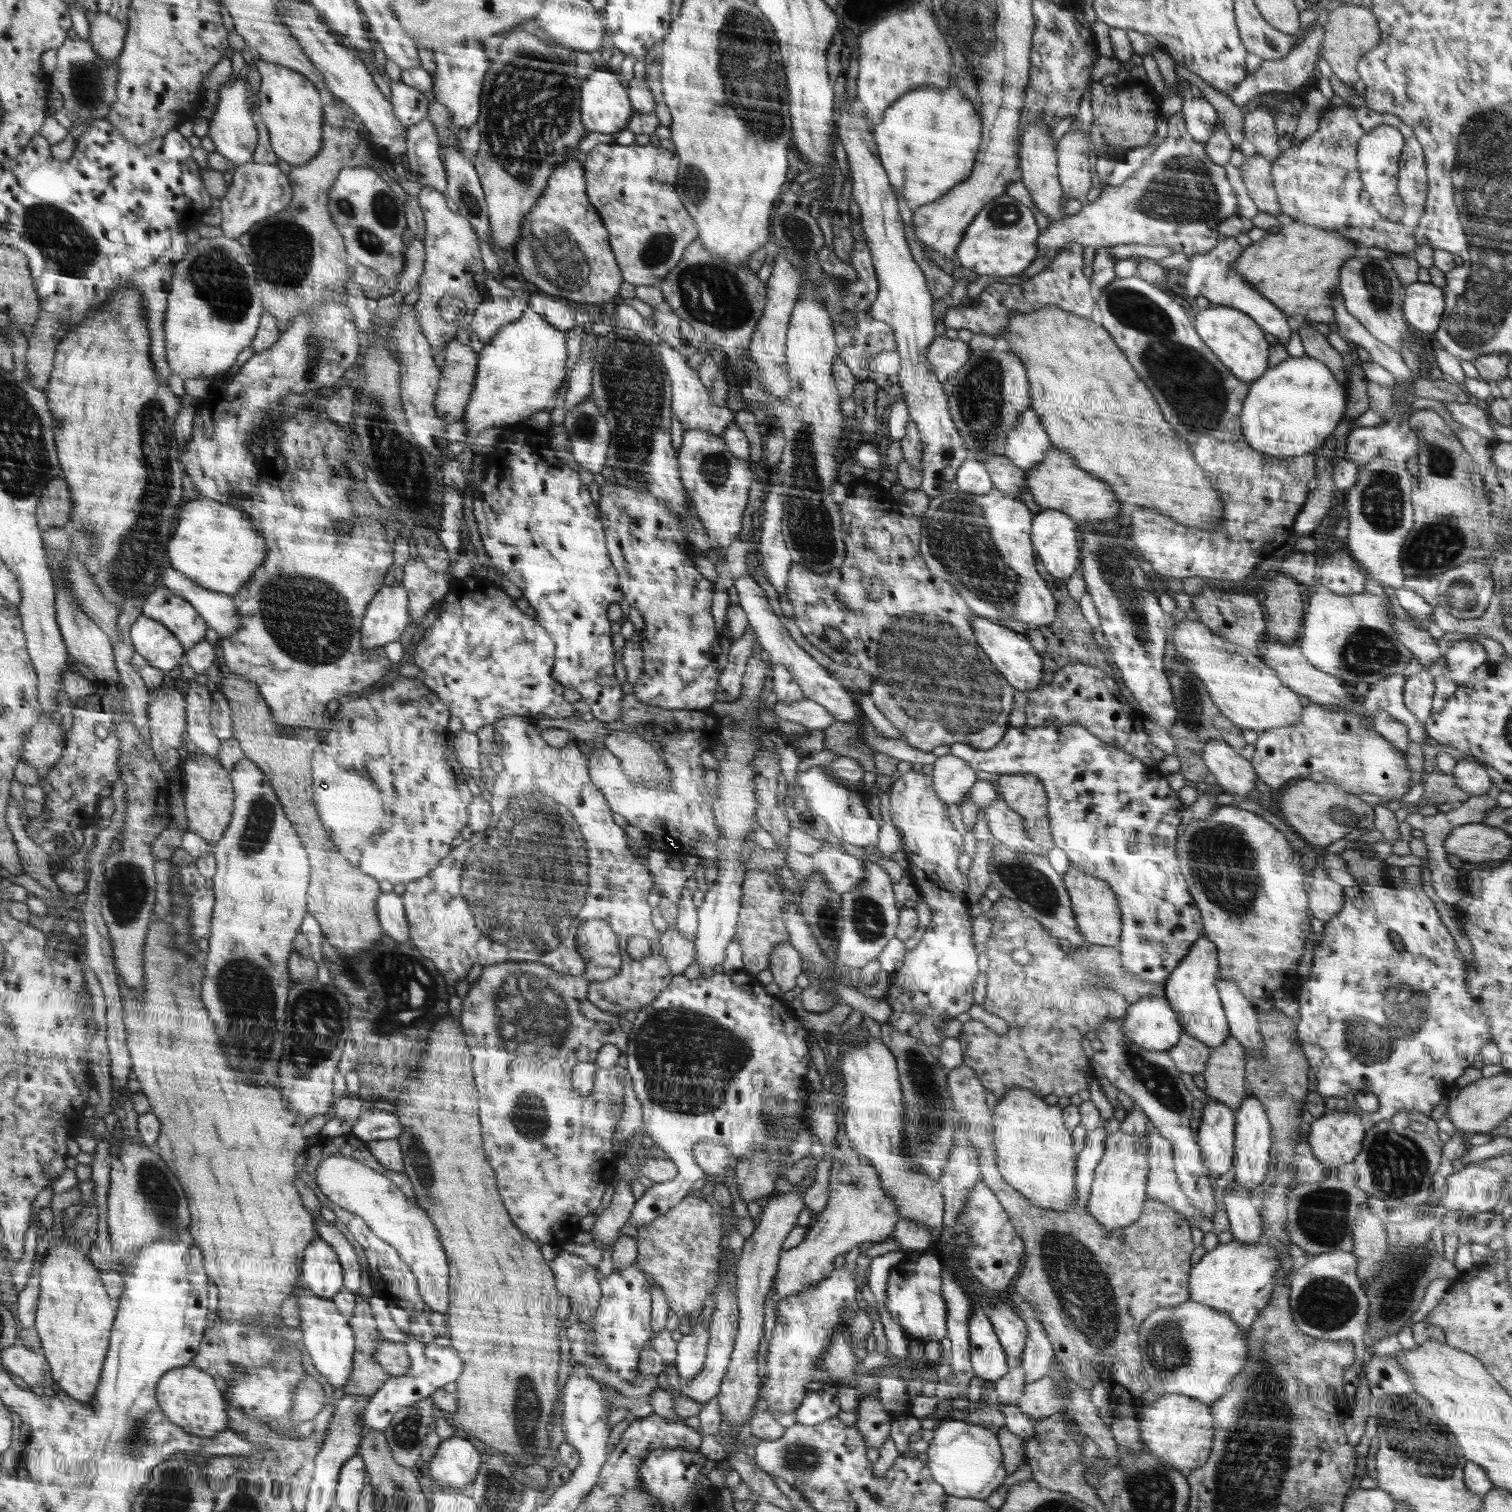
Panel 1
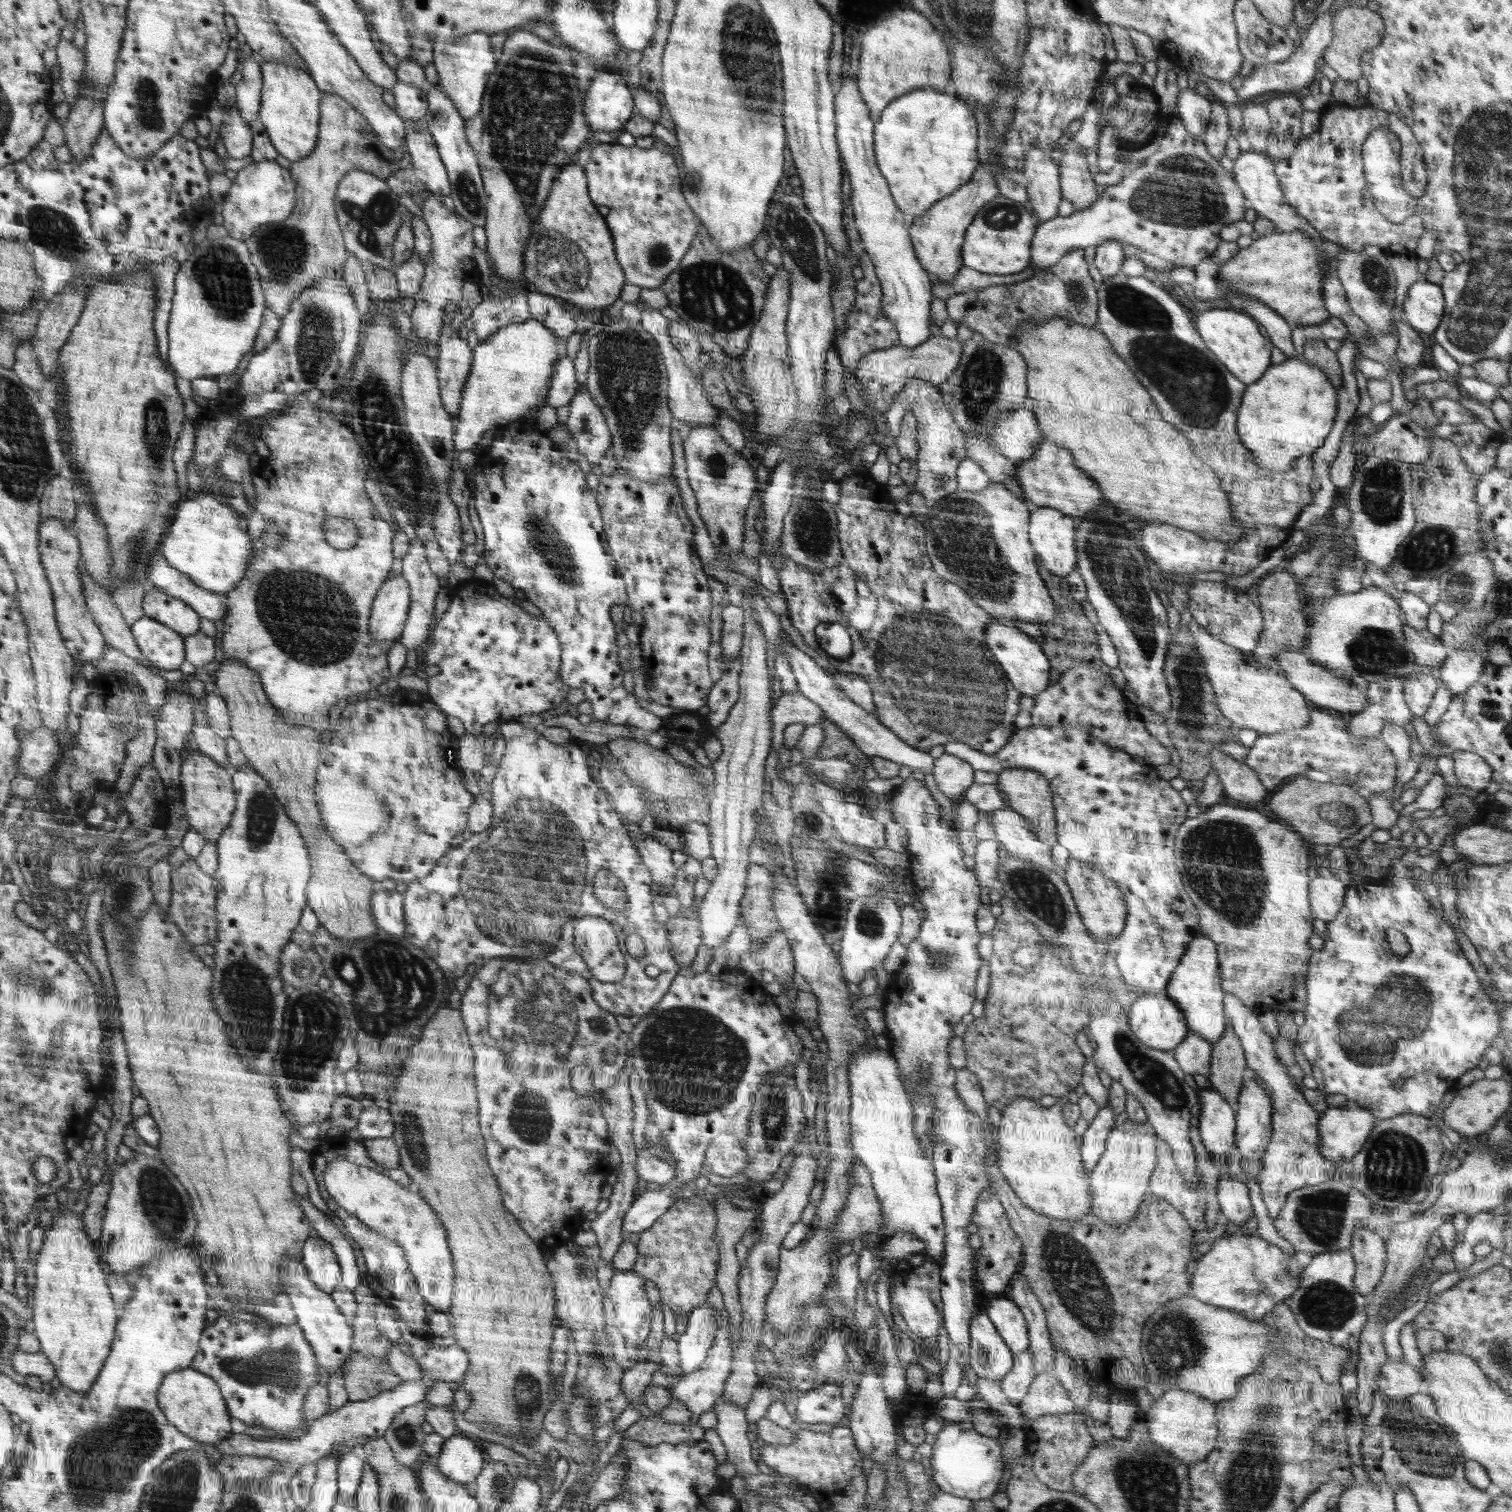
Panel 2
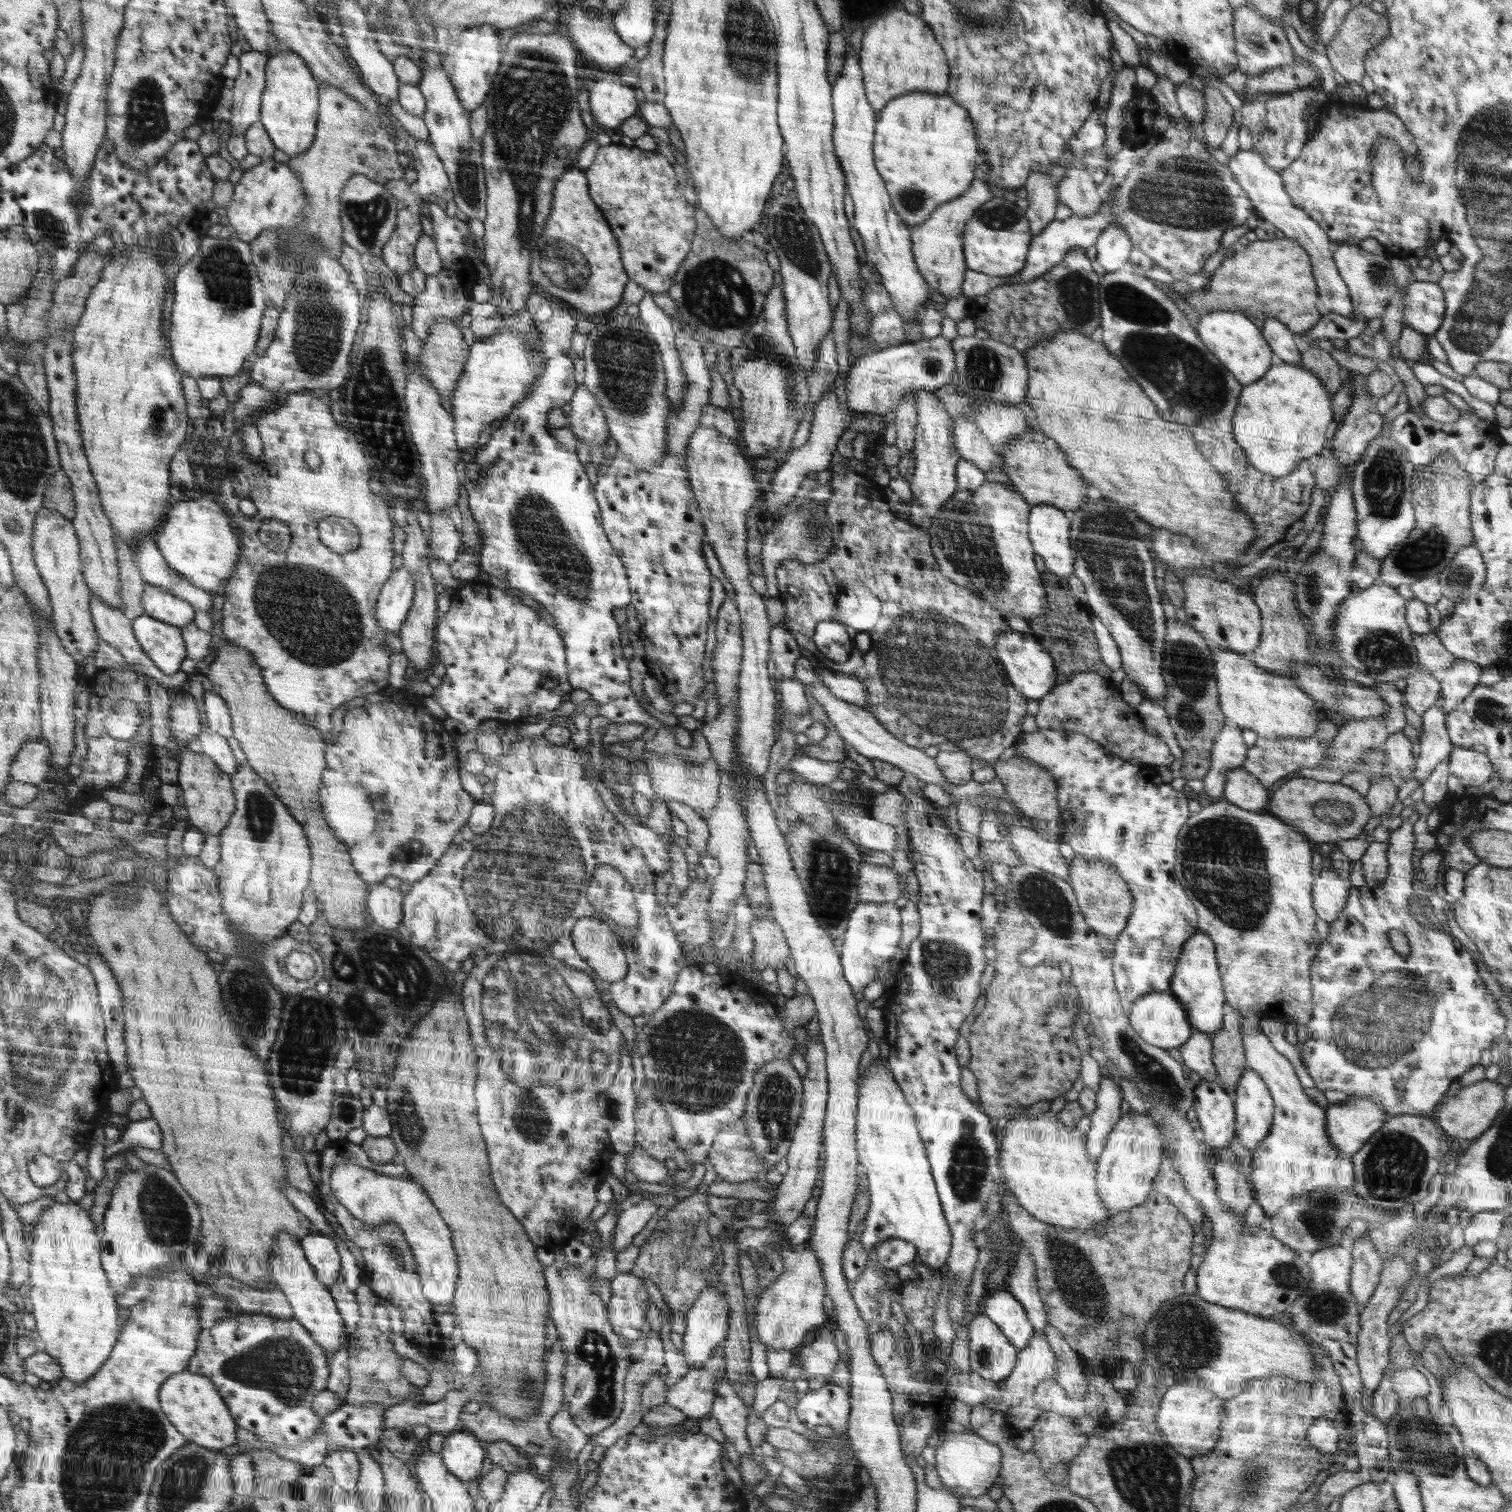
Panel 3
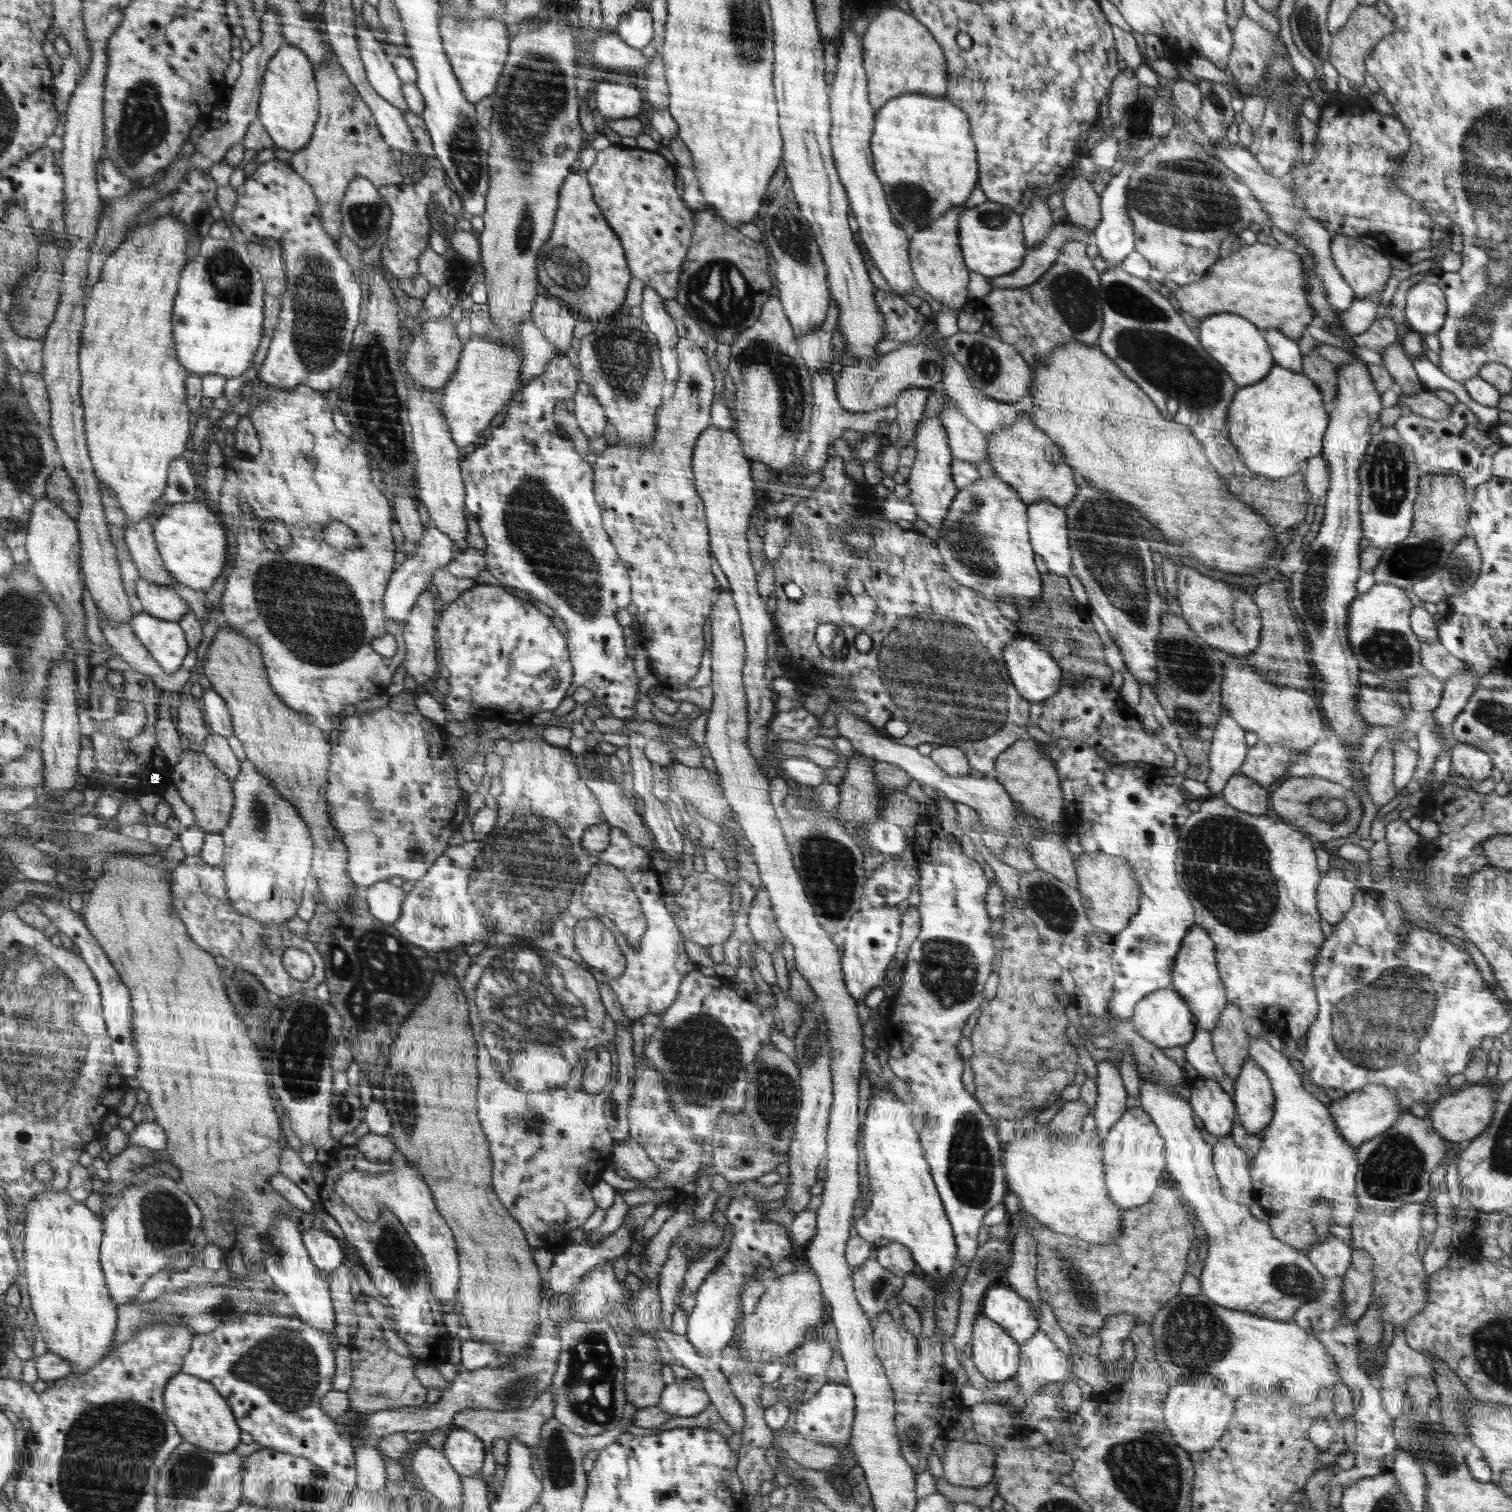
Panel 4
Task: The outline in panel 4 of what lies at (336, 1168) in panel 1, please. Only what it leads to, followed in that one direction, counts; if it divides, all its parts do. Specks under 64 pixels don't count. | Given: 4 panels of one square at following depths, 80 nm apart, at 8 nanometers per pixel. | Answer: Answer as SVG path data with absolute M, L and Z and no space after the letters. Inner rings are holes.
M404 1159L402 1166L394 1167L388 1172L372 1176L368 1172L351 1170L343 1172L334 1183L334 1191L343 1197L343 1201L356 1211L356 1214L367 1221L375 1221L384 1210L395 1214L407 1229L415 1246L422 1254L427 1265L428 1276L432 1278L431 1293L436 1300L452 1300L458 1292L458 1254L450 1228L444 1218L438 1214L432 1194L420 1173Z

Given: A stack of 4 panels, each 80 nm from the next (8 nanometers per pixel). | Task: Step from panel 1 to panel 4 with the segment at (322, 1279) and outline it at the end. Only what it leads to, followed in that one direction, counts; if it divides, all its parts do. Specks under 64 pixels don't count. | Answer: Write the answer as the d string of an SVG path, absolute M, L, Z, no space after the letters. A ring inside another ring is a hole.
M319 1222L314 1226L302 1231L303 1244L311 1256L316 1269L330 1282L332 1272L342 1264L344 1254L340 1244L336 1242L333 1234L328 1234Z

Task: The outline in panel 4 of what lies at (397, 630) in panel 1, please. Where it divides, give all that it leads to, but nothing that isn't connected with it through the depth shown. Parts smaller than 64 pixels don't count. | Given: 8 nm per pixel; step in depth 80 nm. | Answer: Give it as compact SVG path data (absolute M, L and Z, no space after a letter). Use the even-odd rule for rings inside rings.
M430 525L425 527L422 541L418 550L408 555L406 561L396 568L390 582L387 584L386 594L383 596L384 612L390 620L404 622L411 614L412 608L419 600L419 596L431 587L431 580L435 572L447 565L457 554L456 545L451 537L441 529Z

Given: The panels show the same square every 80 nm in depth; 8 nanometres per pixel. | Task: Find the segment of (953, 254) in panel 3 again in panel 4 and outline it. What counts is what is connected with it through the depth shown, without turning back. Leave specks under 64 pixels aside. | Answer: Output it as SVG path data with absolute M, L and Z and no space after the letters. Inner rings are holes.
M978 184L970 193L966 203L958 208L951 208L948 214L943 214L938 219L938 222L912 235L911 263L919 287L944 305L946 310L963 311L969 300L967 288L970 286L971 271L963 259L960 216L972 207L978 207L979 204L986 201L987 195Z

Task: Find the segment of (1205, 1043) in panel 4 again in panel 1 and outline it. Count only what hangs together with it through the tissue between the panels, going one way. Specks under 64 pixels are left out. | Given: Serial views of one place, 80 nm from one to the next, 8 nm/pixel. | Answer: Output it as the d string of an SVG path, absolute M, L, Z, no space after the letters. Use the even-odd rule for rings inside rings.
M1188 1033L1180 1035L1178 1043L1167 1053L1174 1061L1176 1068L1188 1074L1200 1074L1205 1071L1211 1049Z

